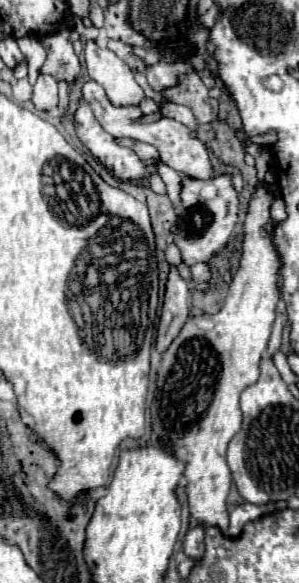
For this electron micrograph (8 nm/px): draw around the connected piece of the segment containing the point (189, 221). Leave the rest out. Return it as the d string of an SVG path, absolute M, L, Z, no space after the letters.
M231 175L213 177L201 183L193 183L193 179L183 179L181 205L183 205L183 209L179 209L181 221L177 223L177 235L173 237L173 243L179 247L183 263L191 269L191 279L195 289L205 291L209 289L209 281L211 281L209 261L217 253L221 253L231 241L237 223L239 195L231 187Z

